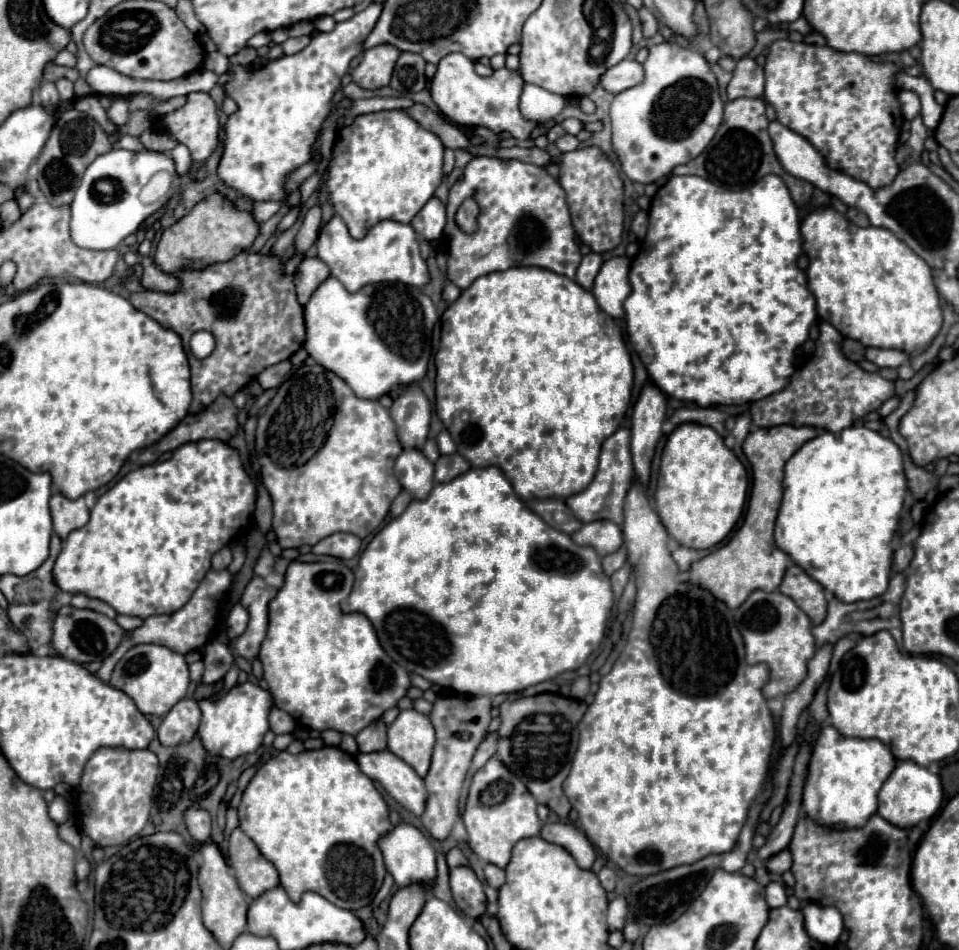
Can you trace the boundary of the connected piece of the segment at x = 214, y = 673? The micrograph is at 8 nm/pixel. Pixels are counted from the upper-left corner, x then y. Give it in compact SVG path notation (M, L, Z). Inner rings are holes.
M216 640L208 642L204 648L204 684L214 684L224 678L224 674L230 670L234 664L234 656L226 644L220 644Z

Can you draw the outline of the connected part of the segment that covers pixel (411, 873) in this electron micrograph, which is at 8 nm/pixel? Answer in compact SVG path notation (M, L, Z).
M406 822L396 824L388 834L384 834L378 840L378 848L382 850L386 870L394 876L398 886L408 886L412 882L422 882L430 888L434 884L434 878L436 878L436 852L432 848L430 840L416 826L406 824Z

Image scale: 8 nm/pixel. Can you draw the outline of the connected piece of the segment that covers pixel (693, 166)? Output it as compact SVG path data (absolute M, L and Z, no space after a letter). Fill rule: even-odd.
M736 98L732 102L726 102L724 120L722 120L716 136L712 138L712 142L706 146L706 150L698 158L678 166L674 170L674 174L696 174L696 176L702 176L728 190L744 190L744 188L752 186L754 182L758 182L760 178L764 178L766 174L778 174L786 182L794 202L798 206L806 204L812 198L814 186L806 180L790 176L780 166L780 162L774 154L774 148L772 148L772 140L768 136L768 118L766 118L764 108L766 106L764 106L762 98Z

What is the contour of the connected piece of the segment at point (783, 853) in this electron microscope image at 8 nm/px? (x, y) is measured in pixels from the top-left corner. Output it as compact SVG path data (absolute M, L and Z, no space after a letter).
M788 848L780 850L778 854L774 854L774 856L770 856L770 858L766 860L766 870L768 870L768 872L782 874L782 872L790 870L790 866L792 866L792 856L790 856L790 850L788 850Z

